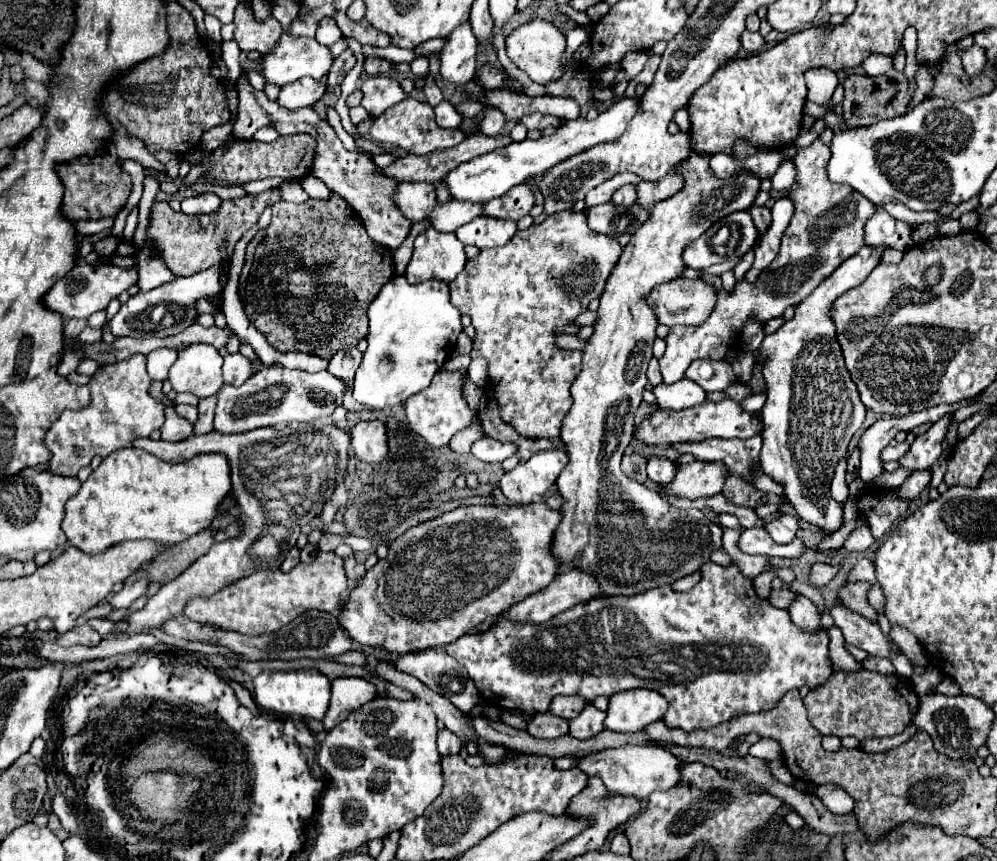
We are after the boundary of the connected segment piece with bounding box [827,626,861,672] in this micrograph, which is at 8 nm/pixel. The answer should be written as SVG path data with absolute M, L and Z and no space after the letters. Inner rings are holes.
M837 626L829 628L829 638L831 638L831 662L835 670L845 670L845 672L853 672L853 670L861 670L861 664L845 650L845 640L843 634Z

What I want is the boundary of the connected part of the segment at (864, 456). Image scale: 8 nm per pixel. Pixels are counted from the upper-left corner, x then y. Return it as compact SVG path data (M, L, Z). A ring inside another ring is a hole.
M981 394L973 396L973 398L965 398L959 400L955 404L939 404L939 406L931 406L925 408L921 412L913 412L907 416L885 416L881 420L877 420L871 428L867 428L861 436L859 448L861 448L861 478L865 482L871 482L873 478L877 478L879 474L883 474L883 462L879 462L879 456L883 452L883 448L897 436L897 432L911 432L915 426L923 424L923 422L935 422L945 414L957 412L963 406L969 406L973 400L979 400Z

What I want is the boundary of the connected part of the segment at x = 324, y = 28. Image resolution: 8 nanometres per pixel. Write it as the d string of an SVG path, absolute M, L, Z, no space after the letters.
M323 18L323 20L319 22L319 28L317 28L317 36L315 36L315 40L317 40L319 44L331 46L331 44L335 44L341 36L343 36L343 34L339 32L335 20L331 20L331 18Z

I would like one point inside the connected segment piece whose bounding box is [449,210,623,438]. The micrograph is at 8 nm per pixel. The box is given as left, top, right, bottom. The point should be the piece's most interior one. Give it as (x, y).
(517, 294)

